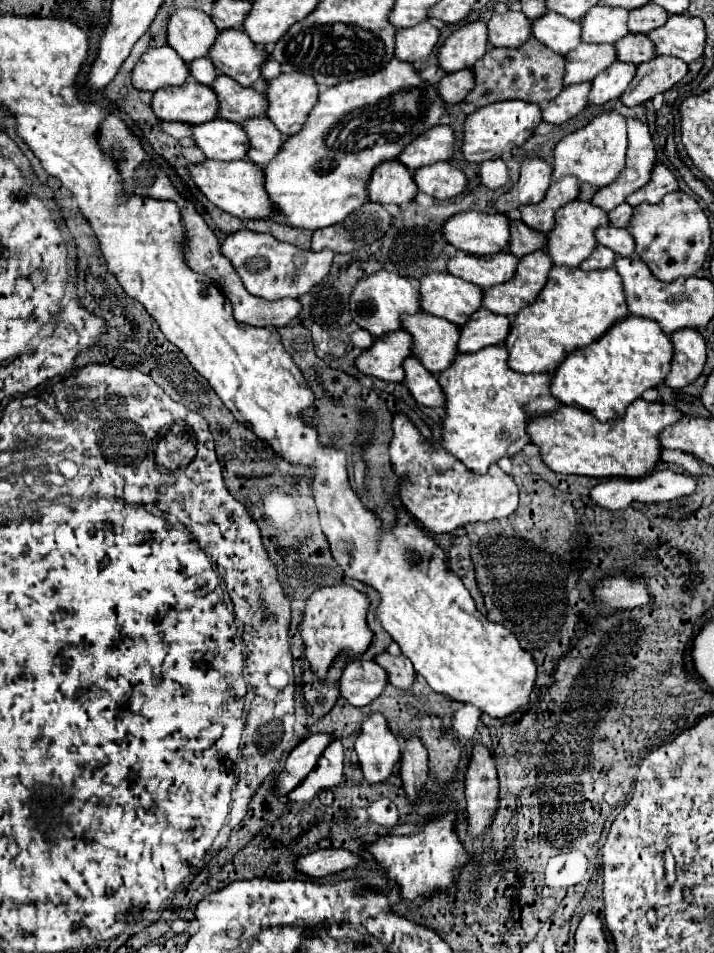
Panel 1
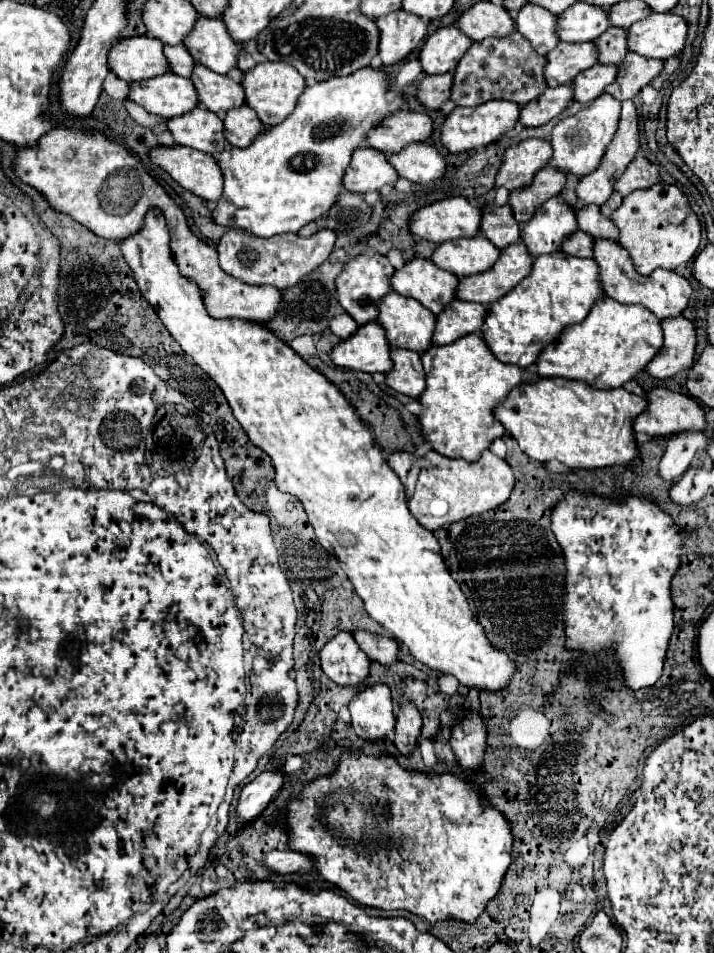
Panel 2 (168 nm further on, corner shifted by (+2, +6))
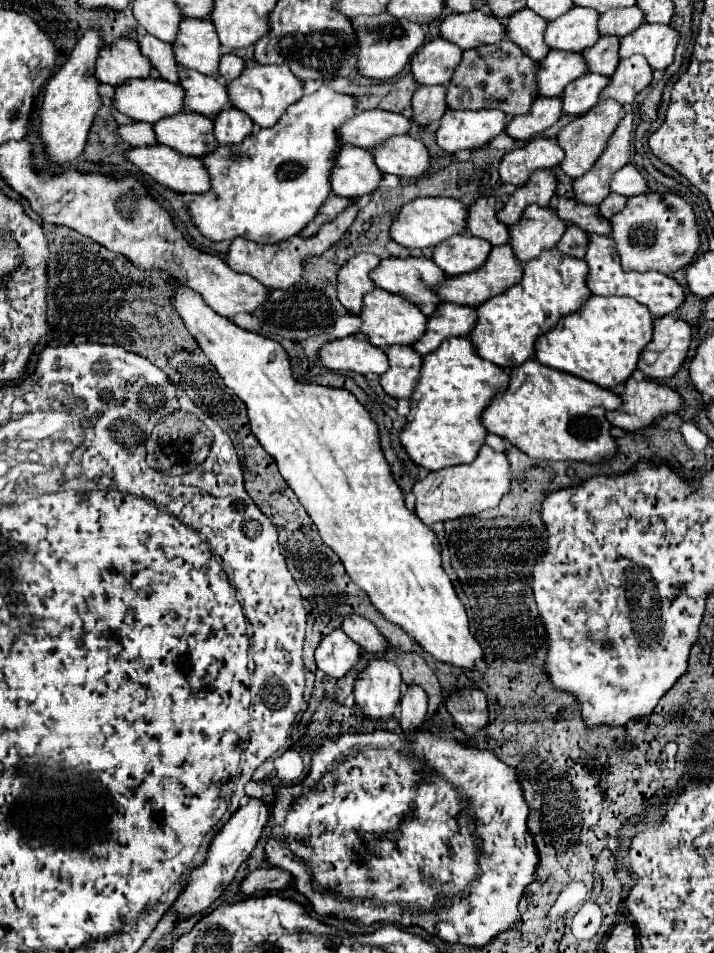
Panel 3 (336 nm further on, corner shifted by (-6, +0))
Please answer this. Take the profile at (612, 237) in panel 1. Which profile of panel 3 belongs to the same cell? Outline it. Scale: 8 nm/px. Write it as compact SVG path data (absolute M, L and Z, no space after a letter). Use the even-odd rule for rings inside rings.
M557 198L553 208L563 222L575 224L575 226L583 228L587 234L595 232L595 234L609 236L609 232L611 232L609 220L599 216L597 206L585 206L577 200L571 200L571 198Z

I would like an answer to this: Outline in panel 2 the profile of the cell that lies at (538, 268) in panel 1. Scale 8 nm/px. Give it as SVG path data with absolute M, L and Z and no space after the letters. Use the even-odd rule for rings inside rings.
M523 242L511 244L507 250L501 250L501 258L493 270L487 270L479 276L475 274L461 278L457 298L491 306L493 302L507 296L521 280L525 280L531 274L531 268L533 258L527 252L527 246Z

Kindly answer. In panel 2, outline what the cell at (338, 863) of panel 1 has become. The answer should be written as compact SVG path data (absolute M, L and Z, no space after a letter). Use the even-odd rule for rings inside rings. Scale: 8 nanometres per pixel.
M273 850L267 854L265 864L277 874L291 874L297 870L309 870L315 866L315 860L309 854L293 850Z

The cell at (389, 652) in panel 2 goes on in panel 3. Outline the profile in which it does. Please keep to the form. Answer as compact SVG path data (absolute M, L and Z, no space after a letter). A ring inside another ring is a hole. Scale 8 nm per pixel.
M347 616L341 628L353 642L357 642L367 652L381 652L387 648L387 640L377 632L377 628L369 620L361 616Z

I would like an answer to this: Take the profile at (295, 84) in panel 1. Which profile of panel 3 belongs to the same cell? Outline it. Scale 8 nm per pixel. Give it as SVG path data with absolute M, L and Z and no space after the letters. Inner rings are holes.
M253 64L241 72L239 78L231 80L227 84L229 102L245 112L259 128L271 128L277 124L277 120L283 116L283 112L289 108L289 104L297 102L303 96L301 80L285 66L261 66Z

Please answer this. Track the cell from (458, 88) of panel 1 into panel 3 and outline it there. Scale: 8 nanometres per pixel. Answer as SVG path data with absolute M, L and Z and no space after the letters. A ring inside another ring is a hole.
M421 86L415 90L411 98L411 108L409 108L409 118L417 122L419 126L427 126L443 116L447 110L445 104L445 86Z

